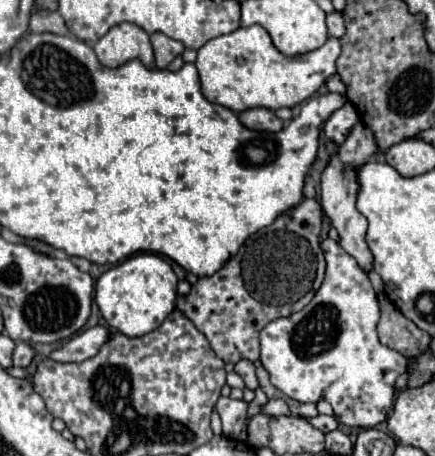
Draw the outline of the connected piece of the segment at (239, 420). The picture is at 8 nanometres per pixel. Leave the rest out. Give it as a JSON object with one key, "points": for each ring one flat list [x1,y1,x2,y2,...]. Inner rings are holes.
{"points":[[220,396,218,403,216,403,216,409,222,419,222,435,236,439,246,425,248,405,244,401,234,401,230,397]]}

